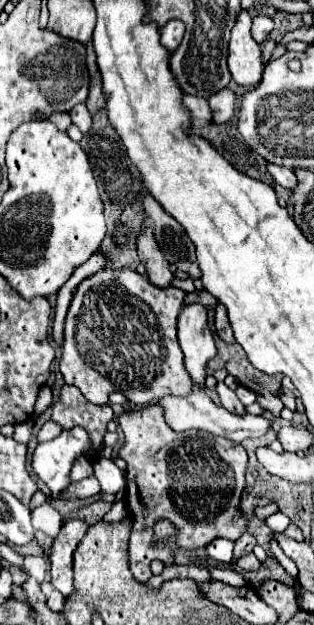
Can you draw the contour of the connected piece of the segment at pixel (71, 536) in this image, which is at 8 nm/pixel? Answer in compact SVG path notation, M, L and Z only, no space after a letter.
M65 519L59 535L55 537L51 551L49 551L49 561L51 561L51 585L61 591L63 595L73 595L77 593L73 585L73 569L71 569L71 557L75 547L81 543L85 537L89 525L83 519Z

